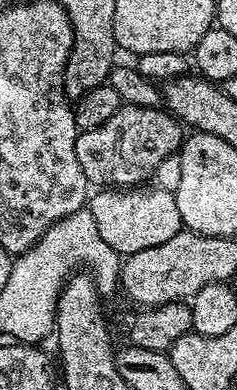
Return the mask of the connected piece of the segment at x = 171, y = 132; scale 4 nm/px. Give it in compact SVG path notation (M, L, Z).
M122 105L110 121L98 129L80 131L76 137L78 165L96 189L132 189L156 174L159 163L177 154L186 138L185 128L175 115L160 107Z

